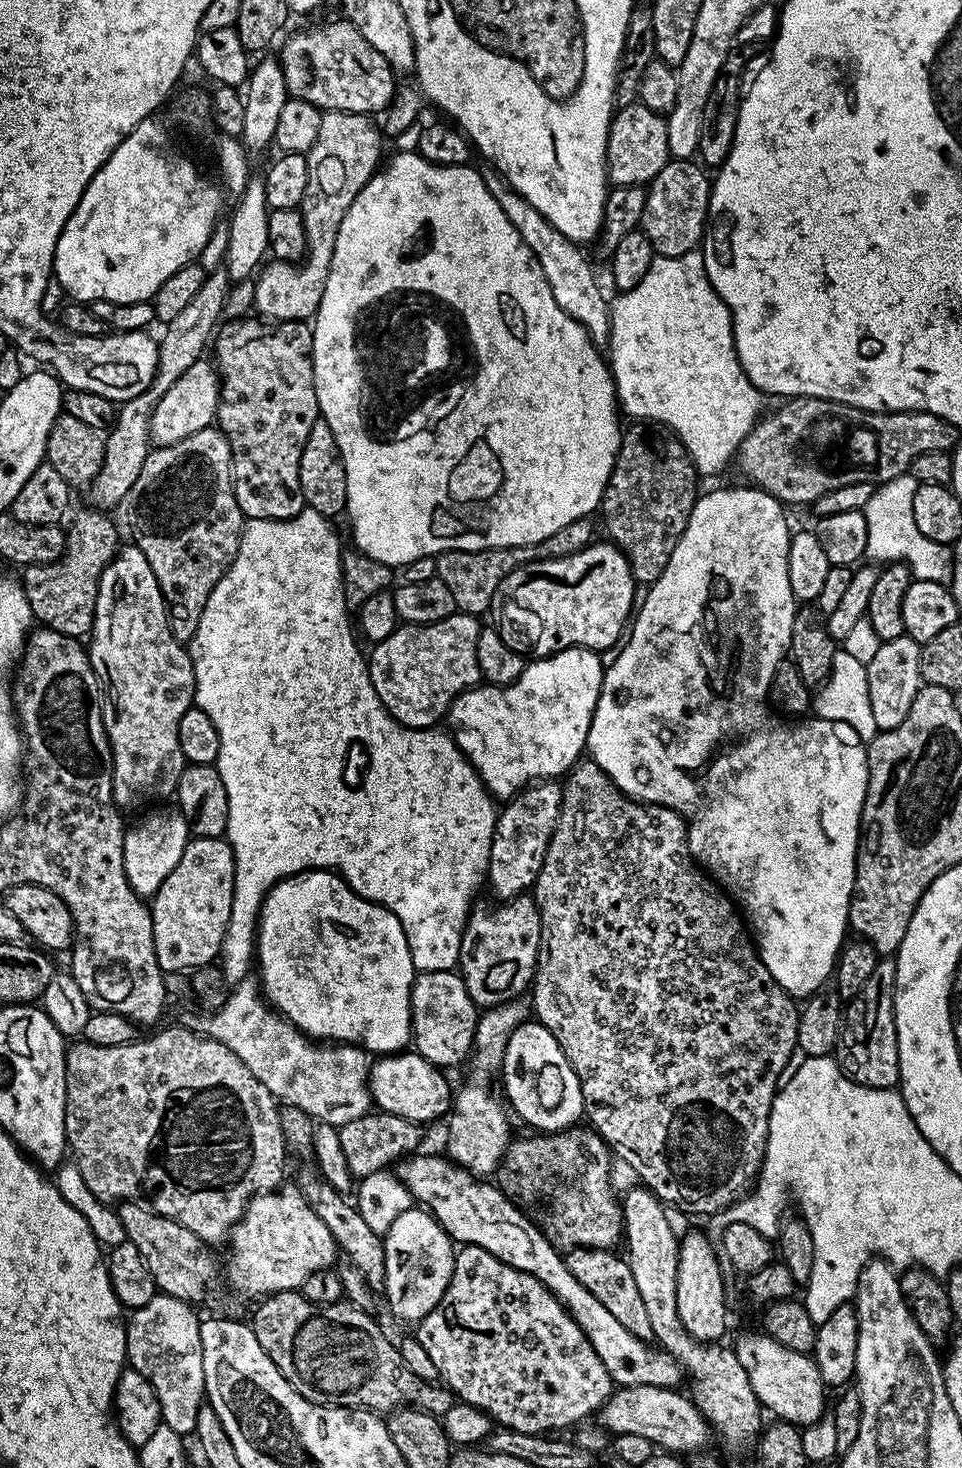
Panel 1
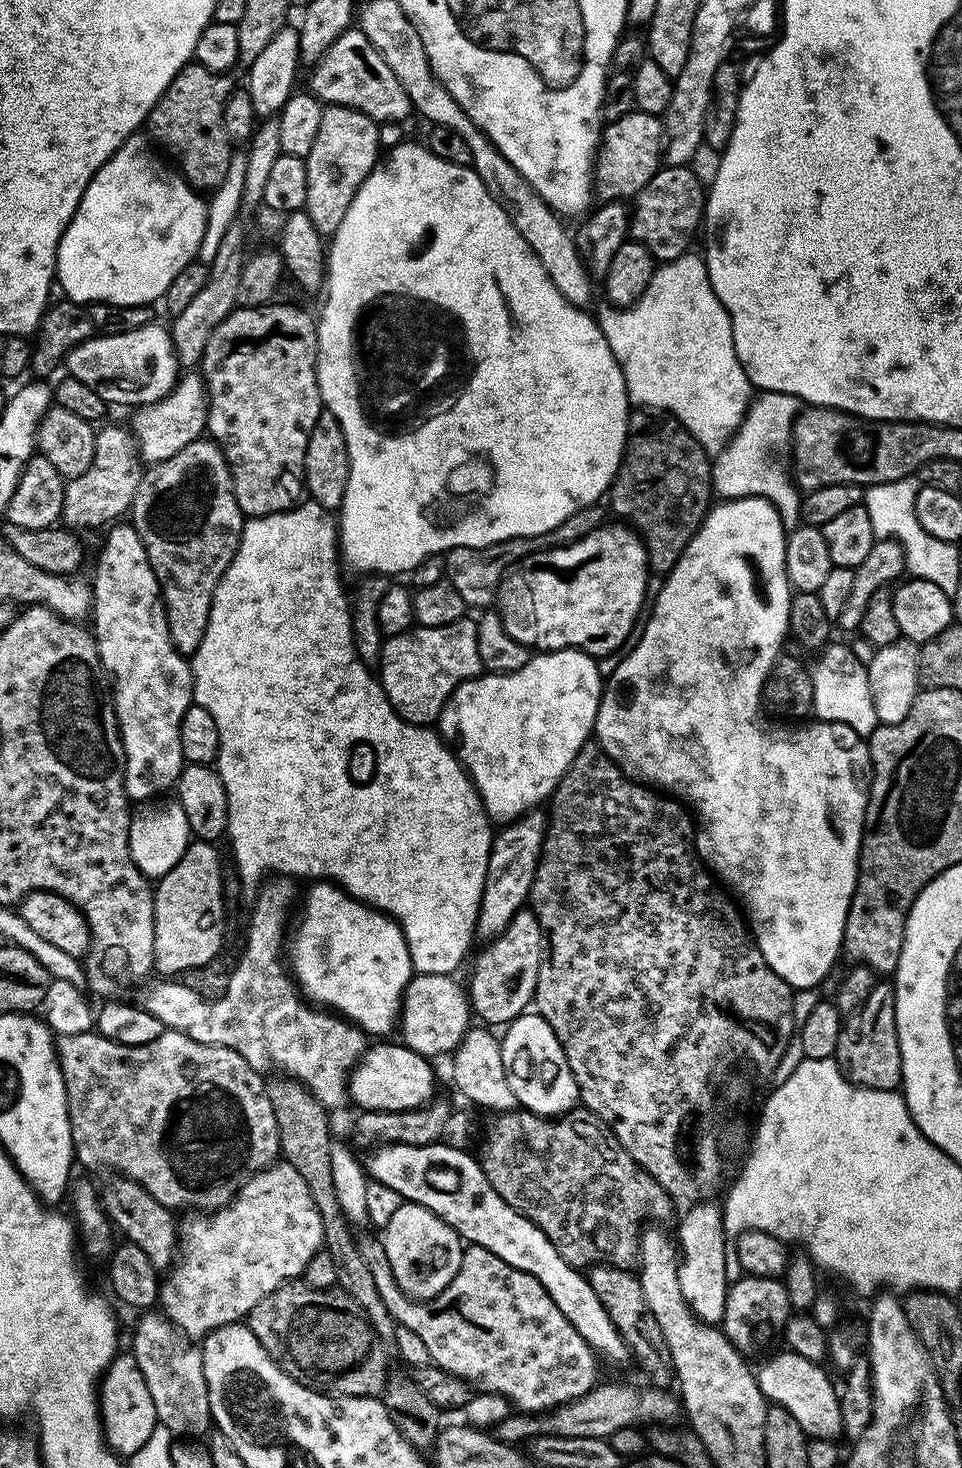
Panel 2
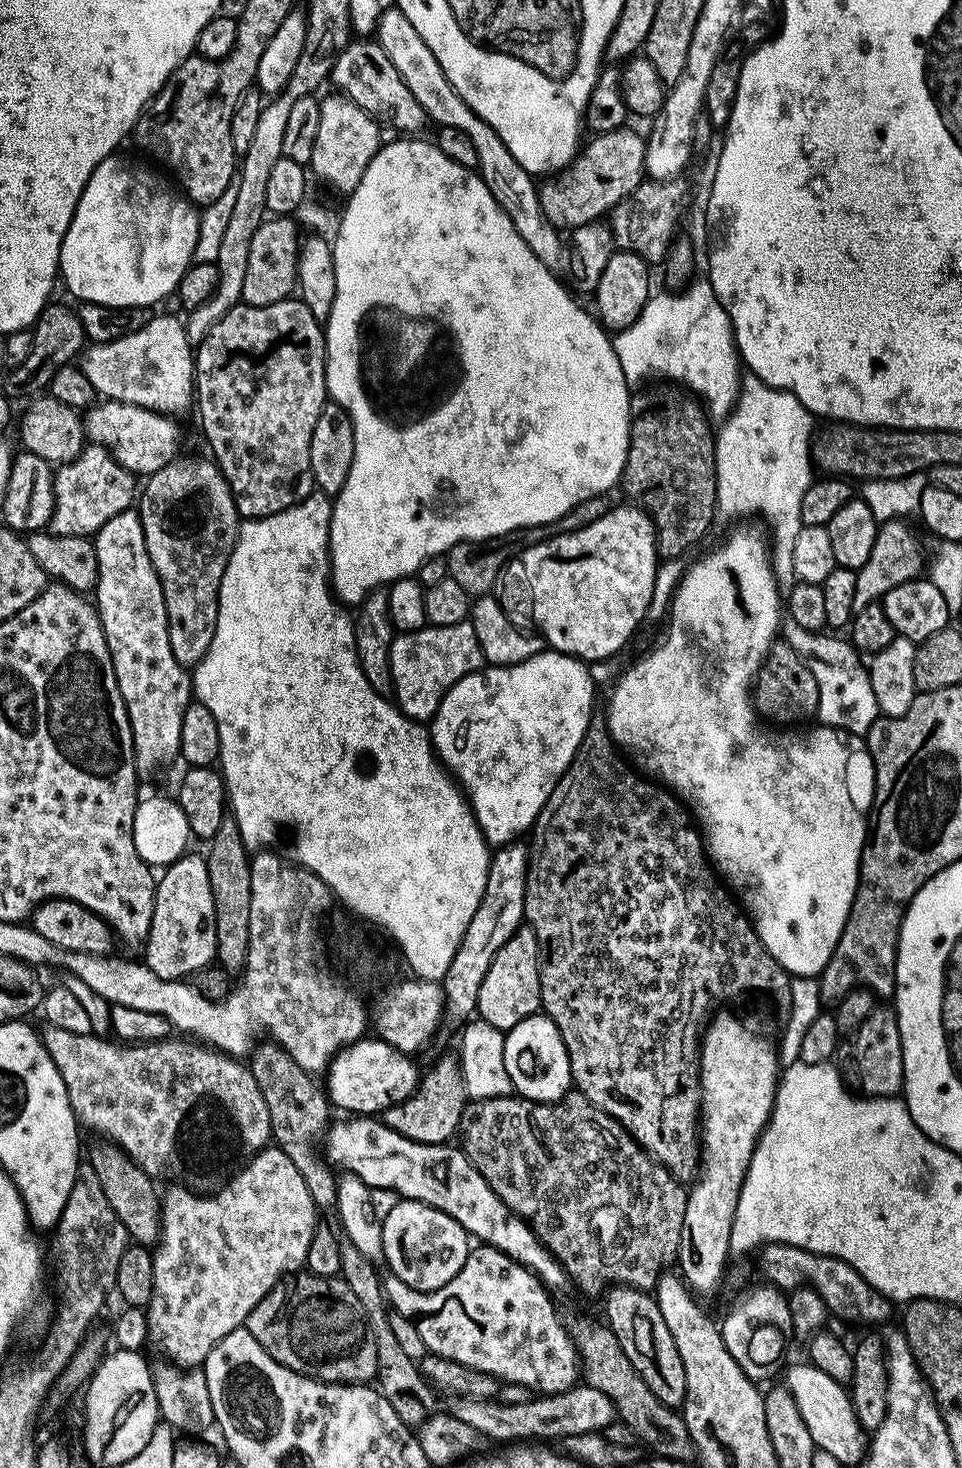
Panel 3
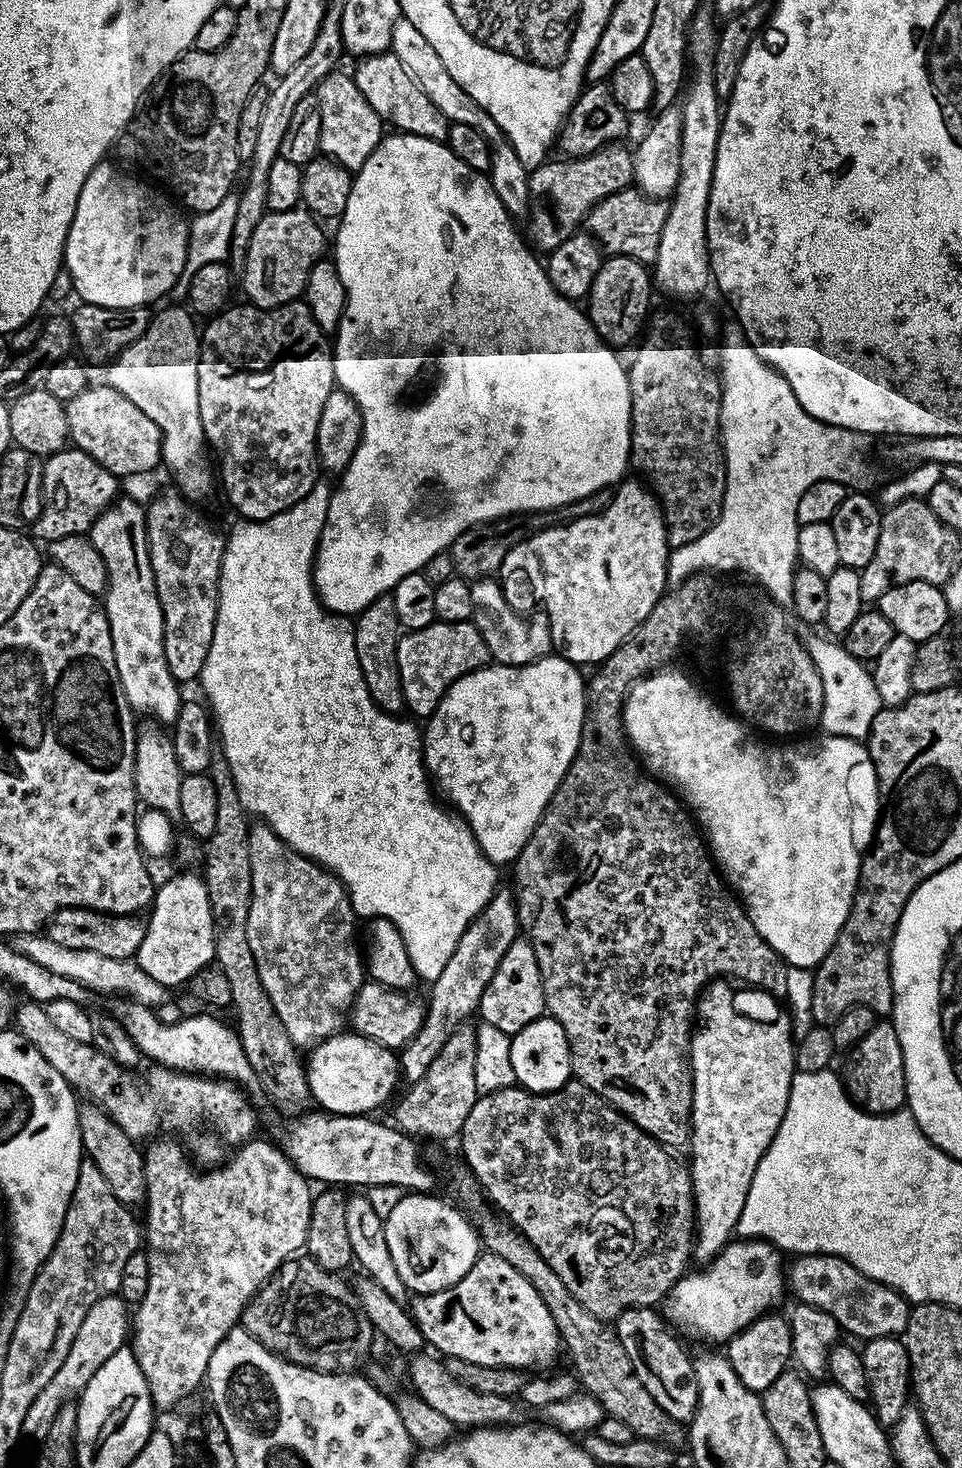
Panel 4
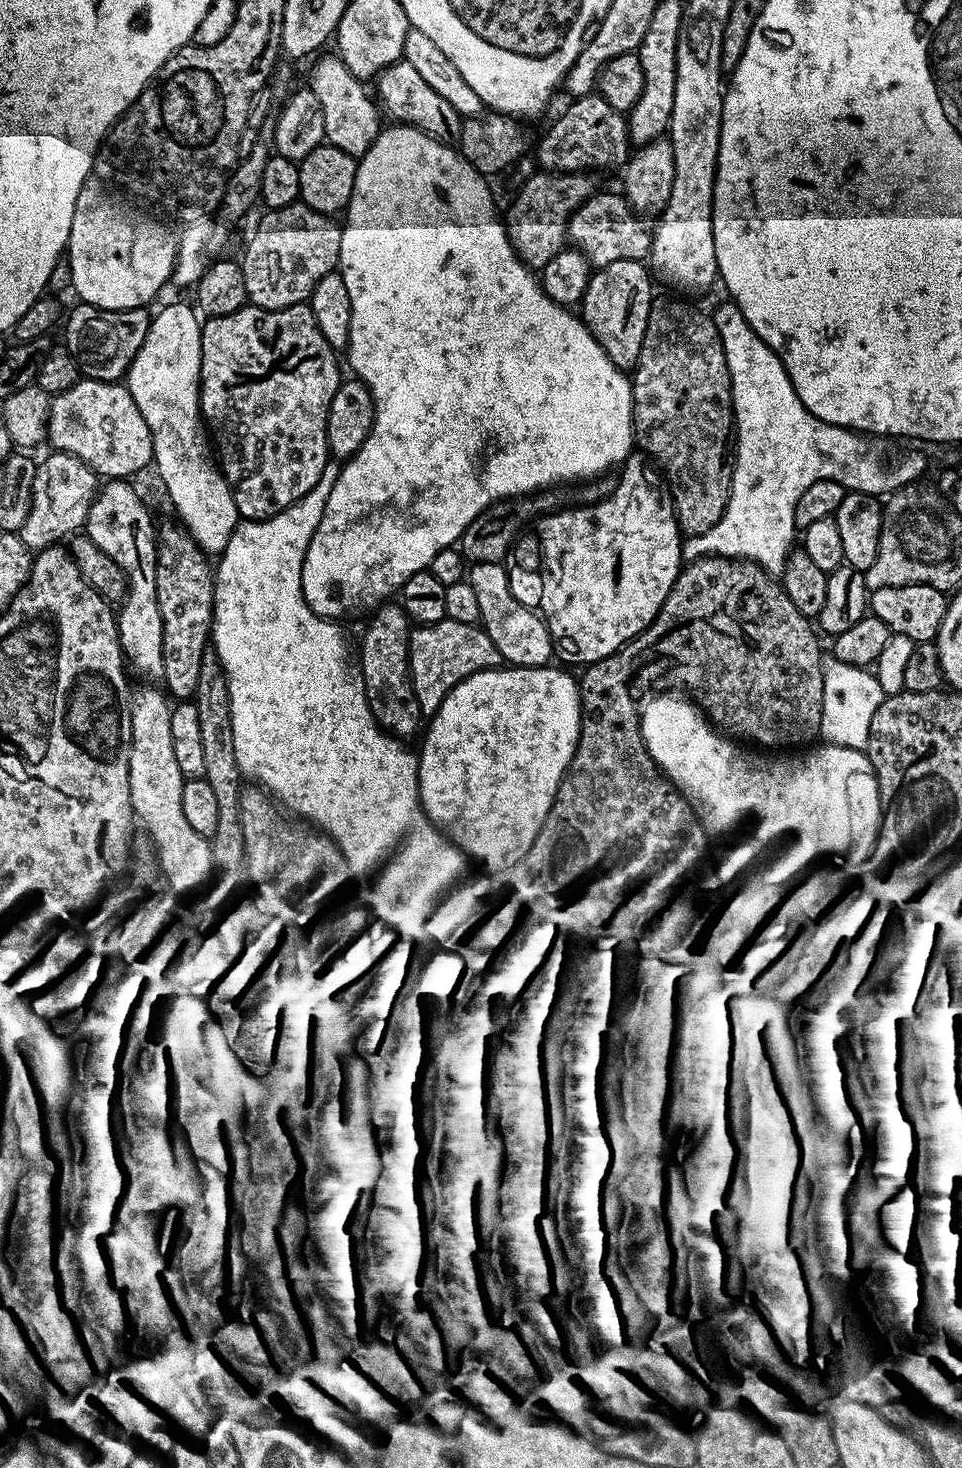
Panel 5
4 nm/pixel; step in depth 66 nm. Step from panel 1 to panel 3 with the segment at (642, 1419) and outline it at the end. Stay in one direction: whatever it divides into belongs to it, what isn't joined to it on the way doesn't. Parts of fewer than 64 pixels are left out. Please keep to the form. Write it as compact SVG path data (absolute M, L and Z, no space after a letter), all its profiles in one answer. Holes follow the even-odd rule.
M585 1383L544 1394L536 1399L540 1400L524 1400L521 1404L496 1404L495 1399L451 1397L450 1403L445 1403L444 1410L459 1421L466 1422L468 1428L480 1433L481 1437L512 1440L508 1442L552 1442L555 1436L567 1438L591 1432L603 1433L604 1428L617 1419L616 1408L610 1402L610 1398L606 1398L606 1394ZM542 1438L546 1440L540 1440Z

